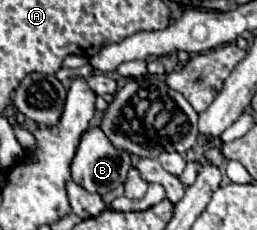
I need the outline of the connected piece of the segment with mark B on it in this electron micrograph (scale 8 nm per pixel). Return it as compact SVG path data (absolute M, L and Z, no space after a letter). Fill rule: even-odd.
M92 127L88 129L78 143L78 149L74 153L74 159L70 163L70 173L72 173L72 181L76 181L80 187L84 187L90 193L98 193L98 195L106 195L110 191L114 191L120 183L124 183L128 169L132 167L130 163L130 153L126 151L118 151L114 147L110 147L110 141L106 139L106 135L102 133L100 127Z

